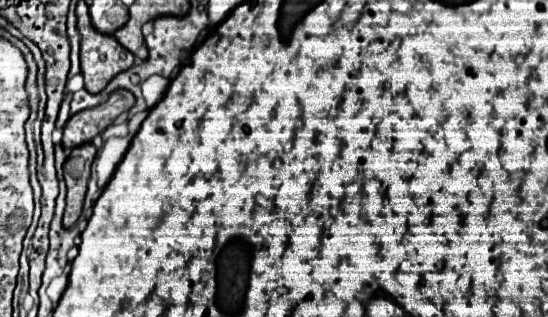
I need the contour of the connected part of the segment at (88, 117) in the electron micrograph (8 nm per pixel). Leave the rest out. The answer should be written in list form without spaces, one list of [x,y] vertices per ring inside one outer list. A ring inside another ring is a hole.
[[[116,89],[104,103],[74,113],[64,127],[62,137],[64,149],[72,149],[76,145],[92,141],[98,133],[102,133],[108,125],[112,125],[120,113],[128,111],[132,105],[134,95],[126,89]]]

